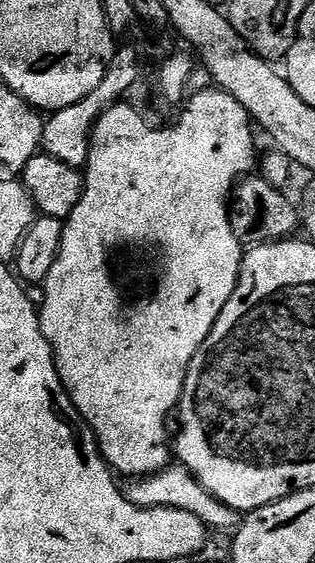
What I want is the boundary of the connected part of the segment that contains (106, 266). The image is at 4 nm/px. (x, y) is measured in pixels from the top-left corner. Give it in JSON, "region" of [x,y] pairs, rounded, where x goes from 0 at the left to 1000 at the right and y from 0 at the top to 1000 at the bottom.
{"region":[[[692,156],[667,158],[644,160],[635,167],[610,165],[590,176],[578,190],[584,195],[571,199],[556,224],[530,224],[521,231],[489,231],[467,224],[463,213],[422,190],[403,188],[406,185],[349,188],[302,215],[270,297],[263,346],[257,355],[244,355],[244,369],[232,369],[225,382],[203,393],[187,453],[146,501],[130,508],[137,544],[130,536],[124,584],[137,588],[143,604],[156,604],[175,634],[175,652],[200,677],[200,691],[225,705],[225,716],[238,719],[244,732],[276,748],[276,758],[302,771],[302,787],[311,789],[314,803],[343,829],[368,844],[394,842],[403,853],[438,853],[470,842],[492,842],[502,835],[527,835],[546,819],[549,799],[537,790],[537,771],[530,778],[530,735],[559,734],[600,647],[613,632],[625,632],[625,618],[651,611],[651,597],[676,590],[676,575],[689,561],[702,561],[702,547],[714,547],[727,526],[740,526],[759,496],[759,478],[771,474],[778,444],[775,439],[759,439],[768,437],[765,426],[733,403],[727,353],[749,323],[787,314],[806,304],[797,302],[806,295],[813,300],[813,233],[778,192],[765,192],[765,185],[740,178],[740,171]]]}

